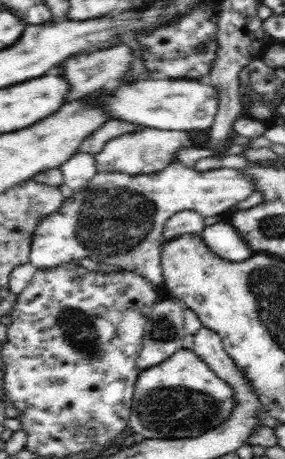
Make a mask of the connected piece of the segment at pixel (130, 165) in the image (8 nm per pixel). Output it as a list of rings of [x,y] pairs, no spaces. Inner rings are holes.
[[[144,128],[141,132],[124,134],[106,143],[104,151],[96,154],[98,172],[117,172],[129,175],[152,174],[162,171],[177,159],[181,147],[192,146],[190,133],[187,131],[161,130]]]

